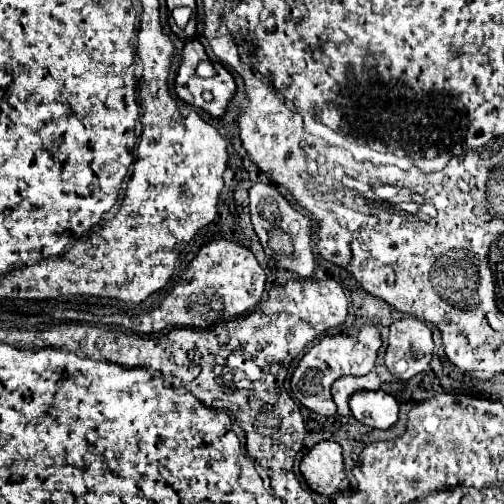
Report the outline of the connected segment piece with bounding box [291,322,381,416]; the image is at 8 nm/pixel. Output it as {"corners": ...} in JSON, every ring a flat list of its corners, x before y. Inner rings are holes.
{"corners":[[369,322,361,326,361,330,355,336,339,334,339,336,323,336,315,346,311,346,305,356,299,360,297,368,291,374,291,392,293,396,311,412,321,416,333,416,335,414,335,402,331,398,331,384,345,376,363,376,373,370,377,350,381,346,381,332,379,326]]}

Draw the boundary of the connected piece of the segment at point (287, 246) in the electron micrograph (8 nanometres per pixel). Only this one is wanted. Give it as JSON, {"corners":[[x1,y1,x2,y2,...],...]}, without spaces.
{"corners":[[255,182,249,188,249,208,253,230,259,236,259,242,265,254,277,260,285,270,299,274,301,278,309,278,315,268,315,258,311,252,311,218,297,212,271,184]]}

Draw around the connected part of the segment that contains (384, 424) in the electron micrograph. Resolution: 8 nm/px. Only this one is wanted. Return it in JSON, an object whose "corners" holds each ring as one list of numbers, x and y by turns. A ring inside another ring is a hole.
{"corners":[[359,390,349,398,353,416,371,428,389,428,397,422,397,400,385,390]]}

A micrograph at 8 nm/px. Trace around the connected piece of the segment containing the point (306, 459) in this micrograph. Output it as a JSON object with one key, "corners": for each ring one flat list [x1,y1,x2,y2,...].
{"corners":[[333,440,315,444,301,460,301,474,311,490,331,496,349,488,349,480,343,470,341,446]]}

